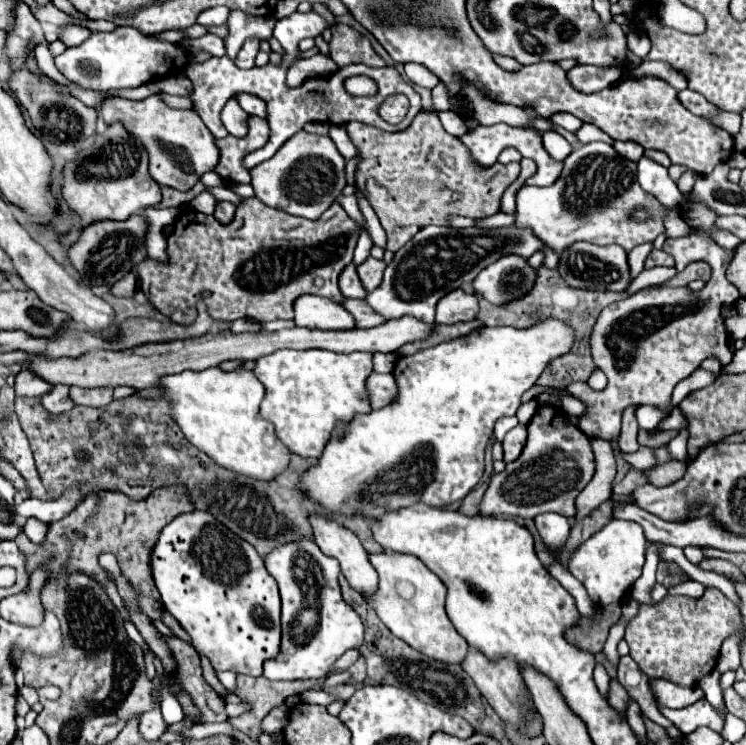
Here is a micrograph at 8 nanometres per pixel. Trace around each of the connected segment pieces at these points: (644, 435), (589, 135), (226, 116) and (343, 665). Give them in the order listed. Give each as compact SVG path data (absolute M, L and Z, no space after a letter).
M639 430L638 433L638 442L641 446L646 446L649 448L658 448L662 445L666 445L676 437L678 434L677 430L667 430L661 434L650 434L646 430Z
M589 123L582 124L582 128L576 132L576 136L578 136L578 140L580 140L582 144L596 142L596 140L606 142L606 144L612 144L612 138L610 138L610 136L606 136L602 130L598 130L598 127Z
M232 96L222 110L222 122L226 124L226 130L232 136L246 136L246 132L248 132L246 120L248 120L246 112L242 112L242 106L238 104L236 96Z
M348 650L348 652L336 662L334 668L336 668L336 670L348 670L358 658L360 658L360 652L358 652L358 650Z

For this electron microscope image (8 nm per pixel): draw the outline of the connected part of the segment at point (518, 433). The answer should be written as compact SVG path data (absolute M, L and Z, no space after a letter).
M518 424L502 440L502 446L504 446L504 462L516 460L518 454L522 452L522 448L524 448L524 442L526 442L526 426L524 424Z

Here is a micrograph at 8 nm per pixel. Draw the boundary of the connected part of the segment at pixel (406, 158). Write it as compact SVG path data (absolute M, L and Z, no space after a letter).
M420 110L410 128L404 132L384 132L374 126L350 122L350 140L362 156L356 168L356 186L386 230L386 250L396 252L418 230L436 224L446 226L446 216L458 214L468 218L486 218L500 210L504 190L518 178L520 164L494 164L482 168L470 156L470 150L458 136L450 136L434 110Z

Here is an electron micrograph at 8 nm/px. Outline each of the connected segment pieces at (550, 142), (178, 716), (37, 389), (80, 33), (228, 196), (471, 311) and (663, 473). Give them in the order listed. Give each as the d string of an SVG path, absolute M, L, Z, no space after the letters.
M548 130L548 132L542 134L542 138L544 138L544 148L546 148L546 152L548 152L554 160L566 160L566 156L572 152L570 142L568 142L564 136L560 136L558 132Z
M164 686L164 690L162 690L162 706L160 706L160 710L162 710L162 718L164 718L164 722L170 726L170 724L176 724L176 722L180 722L182 718L184 718L184 712L182 712L182 706L178 704L178 700L168 692L168 688Z
M22 370L16 374L16 382L14 382L14 392L16 396L42 396L52 388L52 384L40 380L36 374L32 374L30 370Z
M68 26L62 34L60 34L60 40L66 44L66 46L78 46L82 44L84 40L88 40L94 32L84 28L84 26Z
M220 186L220 188L208 188L208 192L212 194L212 196L216 196L218 200L230 200L230 202L234 202L234 204L238 204L242 198L240 196L236 196L232 190L228 190L226 186Z
M462 288L448 292L436 306L436 322L456 324L474 320L478 316L478 300L474 294L466 294Z
M672 460L672 462L666 462L666 464L662 464L662 466L654 468L654 470L650 470L648 476L650 476L650 482L652 482L654 486L666 486L666 484L672 484L672 482L676 482L678 478L682 478L684 470L686 470L686 462L676 462L676 460Z

